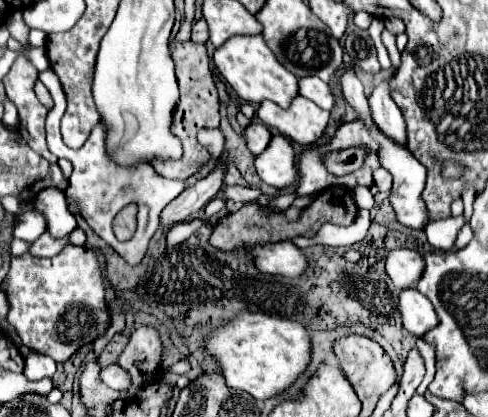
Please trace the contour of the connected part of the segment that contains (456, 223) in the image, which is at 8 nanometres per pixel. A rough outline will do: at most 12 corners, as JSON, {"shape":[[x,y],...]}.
{"shape":[[465,216],[429,220],[423,230],[433,248],[451,250]]}

